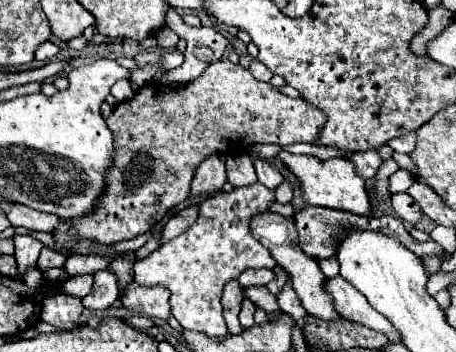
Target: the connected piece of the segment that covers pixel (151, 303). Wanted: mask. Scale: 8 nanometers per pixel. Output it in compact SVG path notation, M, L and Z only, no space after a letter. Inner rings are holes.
M132 282L130 290L120 300L128 310L132 310L140 316L168 320L170 318L168 298L170 298L170 292L164 286L144 288L144 286L138 286L136 282Z

